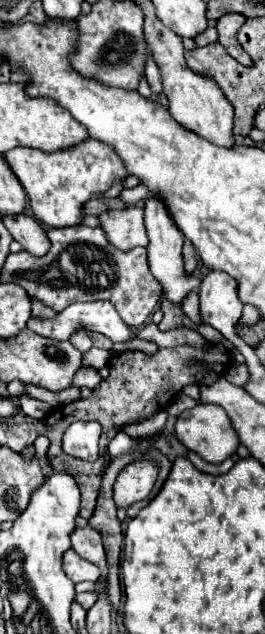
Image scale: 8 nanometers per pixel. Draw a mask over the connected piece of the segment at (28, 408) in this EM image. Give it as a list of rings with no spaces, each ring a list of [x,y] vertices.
[[[29,395],[20,396],[18,397],[18,400],[20,409],[27,414],[27,416],[37,420],[43,420],[43,418],[52,410],[47,403],[34,399]]]

